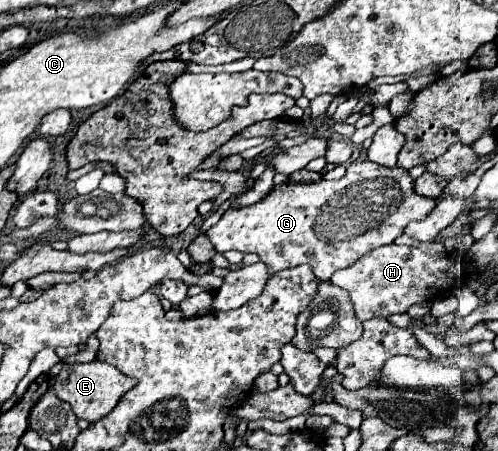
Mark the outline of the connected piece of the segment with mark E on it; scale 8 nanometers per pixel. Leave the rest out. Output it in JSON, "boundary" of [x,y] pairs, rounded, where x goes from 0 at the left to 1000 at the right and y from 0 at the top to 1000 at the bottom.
{"boundary":[[[189,796],[185,805],[169,805],[169,809],[161,809],[161,805],[129,809],[124,823],[104,840],[104,863],[124,889],[141,894],[141,902],[157,929],[173,929],[173,933],[189,938],[205,925],[213,925],[237,898],[241,880],[253,867],[261,867],[273,849],[277,849],[277,840],[257,836],[257,831],[241,827],[233,814],[221,814],[217,805]]]}

